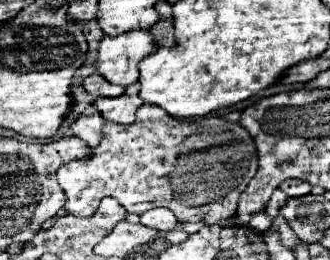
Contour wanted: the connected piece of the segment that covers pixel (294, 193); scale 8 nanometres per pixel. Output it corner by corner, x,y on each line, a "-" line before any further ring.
288,179
278,189
284,191
288,197
302,197
302,195
308,195
312,187
306,181
300,181
300,179

